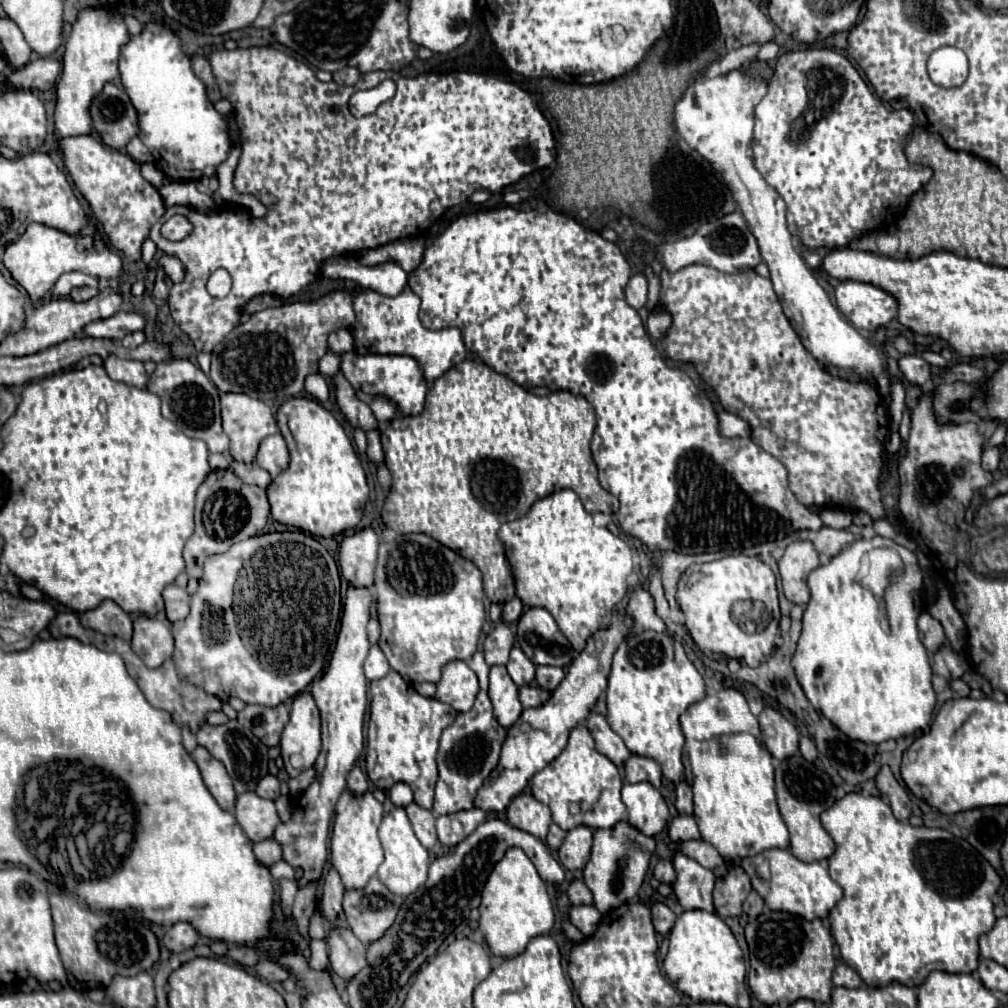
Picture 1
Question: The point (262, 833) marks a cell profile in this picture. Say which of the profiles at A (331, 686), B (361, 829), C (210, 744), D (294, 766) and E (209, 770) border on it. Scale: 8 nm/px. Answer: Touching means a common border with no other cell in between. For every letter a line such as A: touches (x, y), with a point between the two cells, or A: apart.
A: touches (275, 828)
B: apart
C: touches (245, 792)
D: apart
E: touches (235, 803)

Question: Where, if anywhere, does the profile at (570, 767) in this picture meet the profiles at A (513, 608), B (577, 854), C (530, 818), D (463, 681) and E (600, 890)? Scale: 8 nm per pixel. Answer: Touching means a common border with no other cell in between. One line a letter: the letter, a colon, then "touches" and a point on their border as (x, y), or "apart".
A: apart
B: touches (580, 825)
C: touches (543, 803)
D: apart
E: touches (611, 826)

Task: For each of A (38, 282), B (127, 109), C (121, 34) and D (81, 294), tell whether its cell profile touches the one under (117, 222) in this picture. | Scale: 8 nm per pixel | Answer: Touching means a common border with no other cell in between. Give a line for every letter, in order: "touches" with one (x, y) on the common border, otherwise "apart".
A: touches (118, 252)
B: touches (107, 145)
C: touches (75, 136)
D: apart

